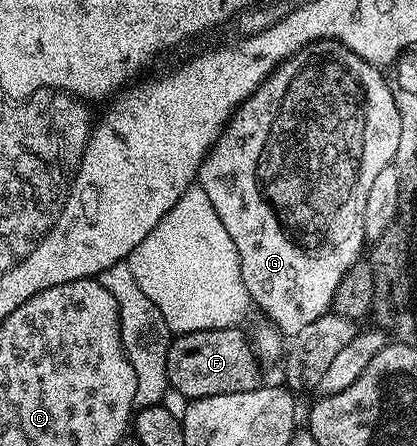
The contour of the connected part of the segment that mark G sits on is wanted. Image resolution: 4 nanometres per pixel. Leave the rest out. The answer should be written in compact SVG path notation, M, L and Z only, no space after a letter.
M316 40L310 46L297 51L293 57L286 58L263 83L239 105L235 115L228 122L223 133L219 135L215 145L205 156L199 169L197 184L209 196L209 204L221 216L221 224L225 224L225 232L229 232L233 240L233 248L237 248L237 256L241 260L241 280L245 280L245 288L249 292L252 303L264 314L270 325L279 329L284 336L293 336L301 332L301 328L313 324L322 314L331 310L331 301L337 292L337 284L353 268L353 264L364 257L365 247L365 203L369 197L369 187L379 175L397 149L397 140L401 140L401 112L397 112L395 97L391 91L390 81L383 78L384 71L369 64L357 52L334 40Z

